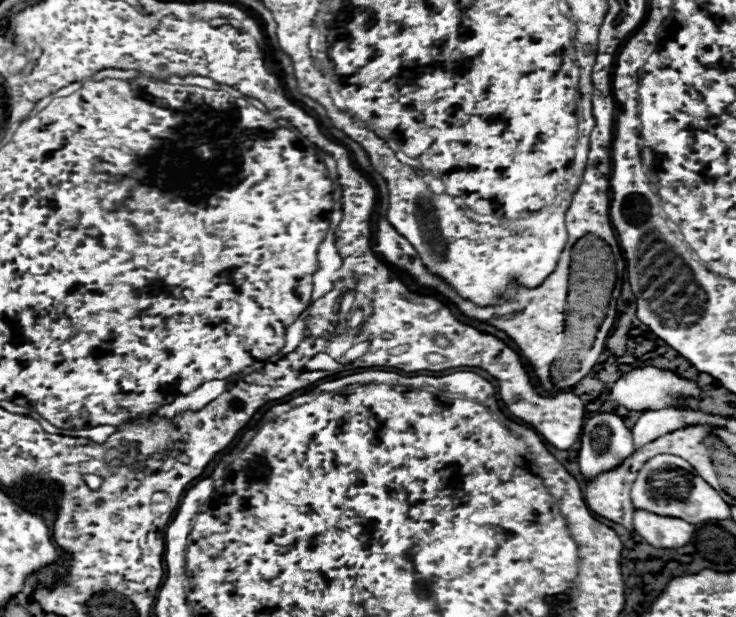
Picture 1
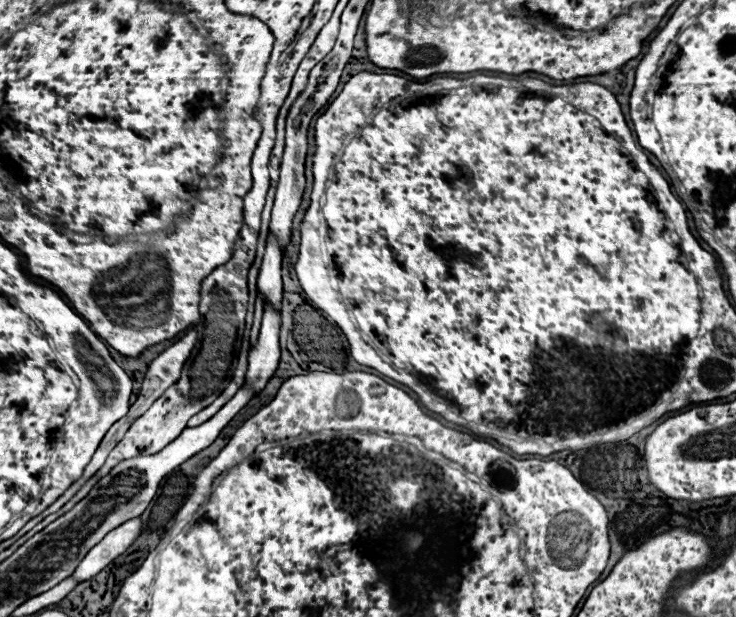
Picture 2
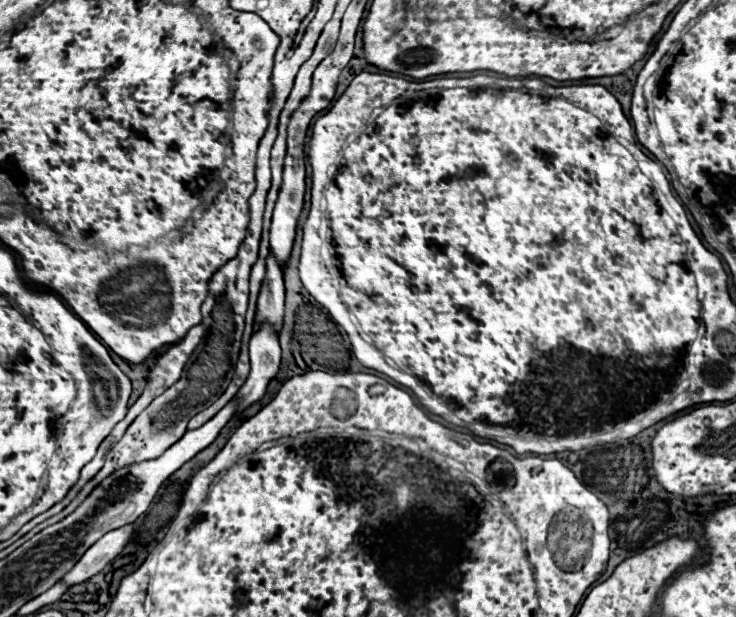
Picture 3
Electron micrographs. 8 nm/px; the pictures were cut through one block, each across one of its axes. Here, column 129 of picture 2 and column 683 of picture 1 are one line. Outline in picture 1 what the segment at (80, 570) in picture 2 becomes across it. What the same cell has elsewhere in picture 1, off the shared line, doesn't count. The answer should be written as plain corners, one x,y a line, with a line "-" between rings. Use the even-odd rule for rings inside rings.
634,512
636,532
654,548
684,548
690,544
696,528
684,520
668,516
652,516
652,512

